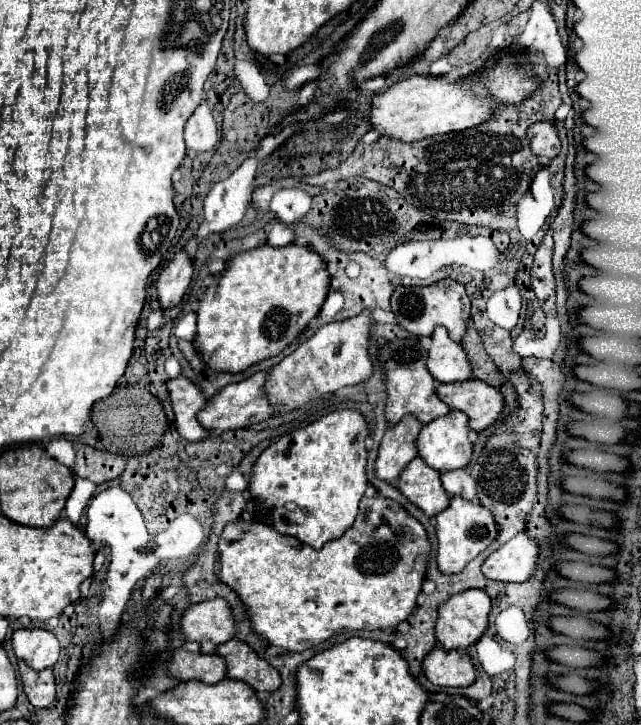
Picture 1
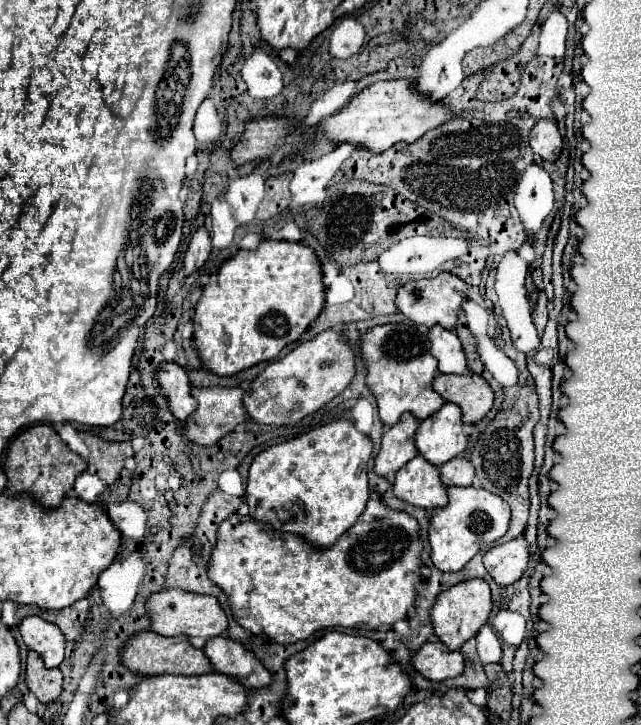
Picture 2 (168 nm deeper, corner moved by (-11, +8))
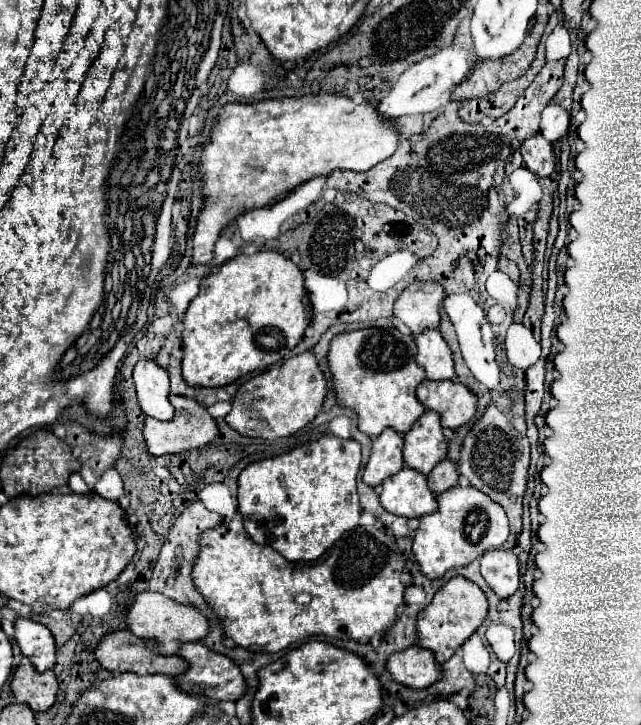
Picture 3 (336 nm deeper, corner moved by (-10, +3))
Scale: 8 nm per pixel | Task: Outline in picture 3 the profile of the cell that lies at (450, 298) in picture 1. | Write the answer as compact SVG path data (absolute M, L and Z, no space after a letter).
M414 282L394 302L394 316L402 320L414 336L426 328L440 326L440 308L446 300L440 282Z

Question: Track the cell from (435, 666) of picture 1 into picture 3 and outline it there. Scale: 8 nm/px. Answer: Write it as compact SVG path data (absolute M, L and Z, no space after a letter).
M410 646L404 652L396 652L390 656L386 668L396 682L408 688L428 688L436 680L442 680L442 670L434 654L422 646Z

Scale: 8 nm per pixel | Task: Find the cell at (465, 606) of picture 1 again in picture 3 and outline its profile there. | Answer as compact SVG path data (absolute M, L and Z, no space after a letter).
M454 576L448 584L444 584L432 598L432 602L418 614L418 638L420 644L434 652L436 662L444 664L486 620L488 602L486 594L474 582Z

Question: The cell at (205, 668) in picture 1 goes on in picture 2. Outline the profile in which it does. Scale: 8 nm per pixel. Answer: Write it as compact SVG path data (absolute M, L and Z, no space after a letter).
M141 631L131 635L125 641L125 647L121 649L121 663L125 663L125 667L131 669L133 673L141 673L141 675L161 675L161 673L201 675L213 671L209 659L203 655L203 649L191 647L187 637L179 637L179 635L163 637L153 631Z

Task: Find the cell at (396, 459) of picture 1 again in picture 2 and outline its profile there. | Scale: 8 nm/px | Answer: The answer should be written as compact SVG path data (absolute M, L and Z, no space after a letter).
M403 413L399 423L389 427L381 439L381 451L375 457L373 471L379 477L389 477L391 473L399 471L407 461L417 455L413 435L417 431L419 421L411 413Z

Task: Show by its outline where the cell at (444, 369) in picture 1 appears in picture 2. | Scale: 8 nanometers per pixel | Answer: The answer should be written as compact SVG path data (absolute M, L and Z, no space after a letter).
M435 325L429 329L429 341L429 353L439 361L439 373L469 373L461 341L453 331Z

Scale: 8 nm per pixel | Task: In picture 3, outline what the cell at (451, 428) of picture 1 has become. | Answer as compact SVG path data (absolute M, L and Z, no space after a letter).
M426 410L424 416L404 434L404 462L406 466L428 474L448 454L448 440L442 434L440 416Z

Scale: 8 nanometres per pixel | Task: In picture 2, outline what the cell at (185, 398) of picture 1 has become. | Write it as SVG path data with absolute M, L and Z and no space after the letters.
M159 363L153 381L161 387L161 395L169 403L169 411L175 419L185 421L197 407L195 399L191 397L191 385L187 379L187 371L177 363Z

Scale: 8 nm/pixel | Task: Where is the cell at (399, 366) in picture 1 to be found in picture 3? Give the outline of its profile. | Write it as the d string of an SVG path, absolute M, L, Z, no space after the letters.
M364 328L336 336L328 352L328 366L338 402L358 412L358 428L370 438L380 436L384 428L394 428L404 434L426 412L426 406L416 398L416 388L424 380L424 368L416 364L416 342L410 334L402 334L398 328Z

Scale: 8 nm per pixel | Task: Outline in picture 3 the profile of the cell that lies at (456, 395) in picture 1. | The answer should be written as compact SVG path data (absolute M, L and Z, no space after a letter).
M424 380L416 390L418 400L442 416L444 428L460 428L468 424L478 406L478 396L458 382L430 382Z

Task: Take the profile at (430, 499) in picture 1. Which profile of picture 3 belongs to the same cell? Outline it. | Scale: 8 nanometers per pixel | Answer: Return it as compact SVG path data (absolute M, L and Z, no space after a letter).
M408 466L382 482L380 504L388 512L406 518L420 518L438 510L436 498L428 488L426 476Z

